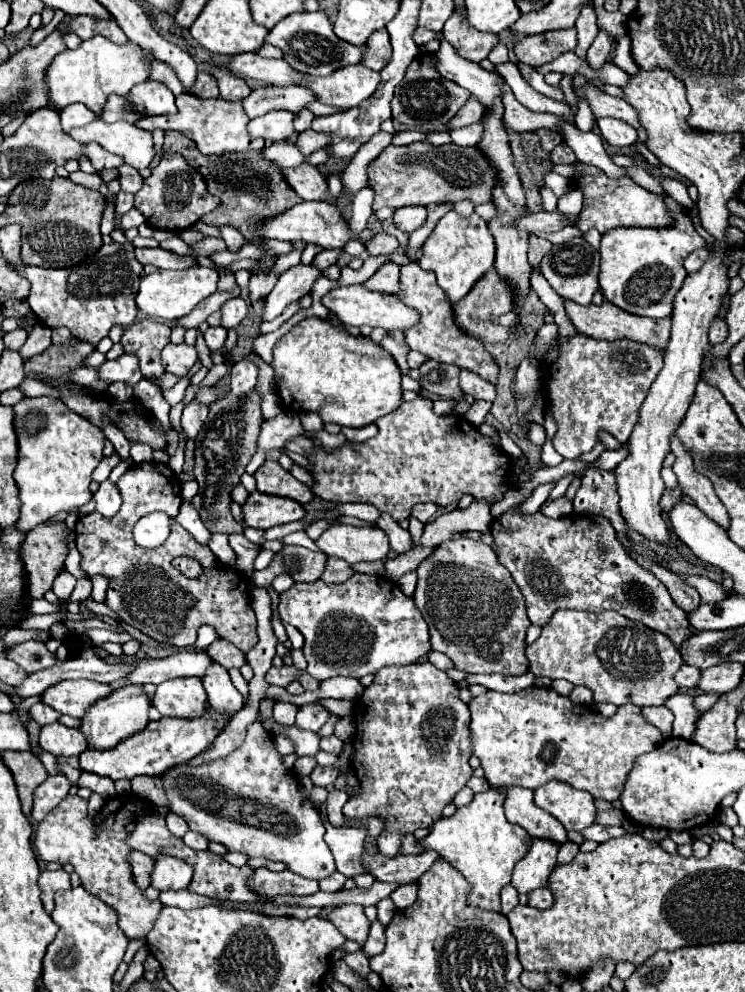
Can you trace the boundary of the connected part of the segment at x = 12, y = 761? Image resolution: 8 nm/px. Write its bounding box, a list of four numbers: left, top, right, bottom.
[2,750,48,816]

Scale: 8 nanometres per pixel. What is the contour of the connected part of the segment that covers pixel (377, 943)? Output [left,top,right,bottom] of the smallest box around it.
[364,920,386,956]

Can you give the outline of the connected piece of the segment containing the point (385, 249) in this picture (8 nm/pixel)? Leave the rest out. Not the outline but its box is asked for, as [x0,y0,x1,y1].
[366,232,398,256]

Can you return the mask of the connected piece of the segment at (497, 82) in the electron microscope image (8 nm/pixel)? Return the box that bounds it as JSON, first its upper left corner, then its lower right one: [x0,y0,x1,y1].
[436,40,506,106]

